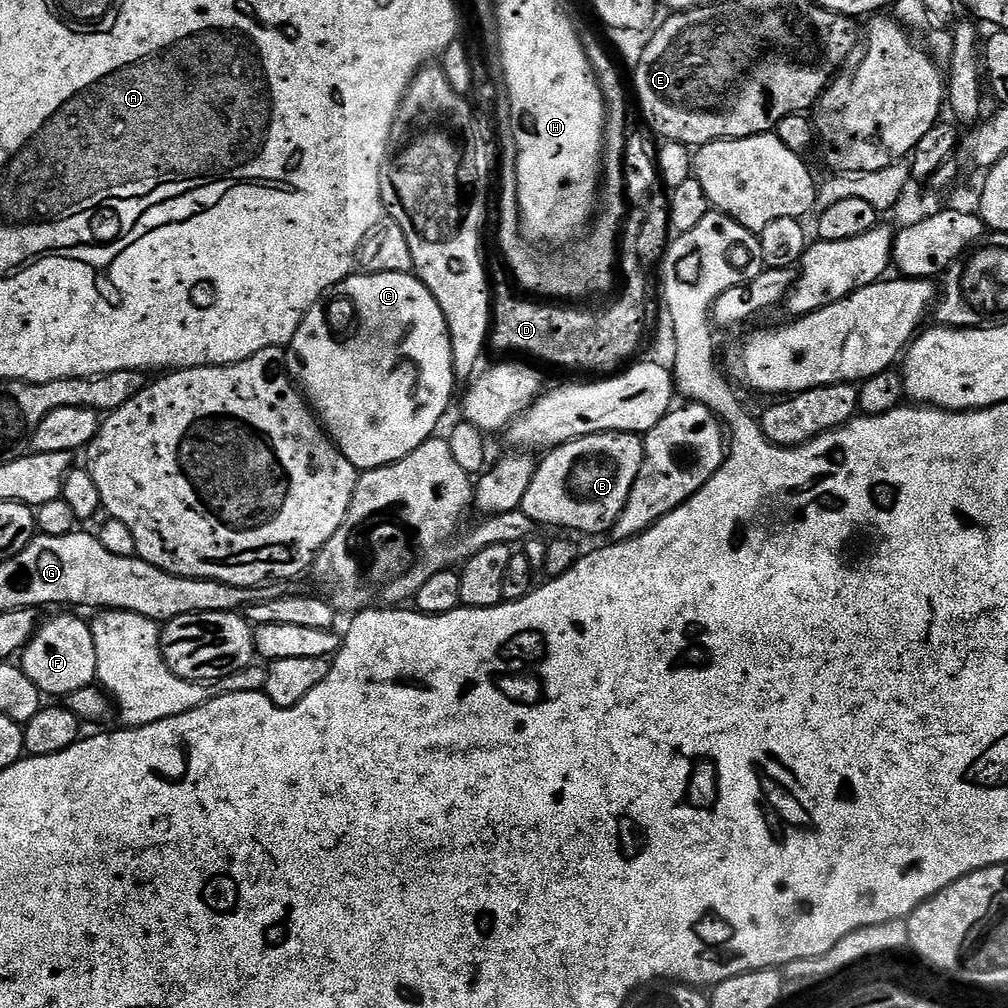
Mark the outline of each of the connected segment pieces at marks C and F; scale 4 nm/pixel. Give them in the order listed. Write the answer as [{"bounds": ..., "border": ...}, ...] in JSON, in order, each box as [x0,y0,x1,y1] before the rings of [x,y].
[{"bounds":[286,272,458,470],"border":[[[406,272],[349,276],[344,283],[329,292],[323,300],[319,300],[306,314],[306,318],[302,318],[302,326],[298,326],[298,330],[294,334],[290,351],[286,356],[286,363],[293,381],[306,397],[324,431],[328,433],[332,443],[339,448],[341,454],[357,470],[381,468],[387,464],[398,462],[402,458],[406,458],[406,454],[418,450],[418,446],[422,446],[422,442],[433,439],[437,435],[436,427],[439,426],[440,419],[447,414],[448,407],[452,404],[452,395],[455,394],[456,387],[458,387],[452,365],[452,343],[446,318],[442,314],[438,302],[434,302],[434,294],[430,294],[430,290],[426,290],[426,286],[416,275]]]},{"bounds":[22,616,98,698],"border":[[[56,616],[53,620],[48,620],[39,625],[36,635],[29,640],[28,645],[22,649],[22,667],[24,673],[38,686],[38,690],[45,697],[57,696],[63,698],[74,694],[74,690],[82,690],[82,686],[93,686],[97,683],[96,667],[98,658],[94,654],[94,634],[92,625],[86,619],[79,620],[76,616]]]}]

